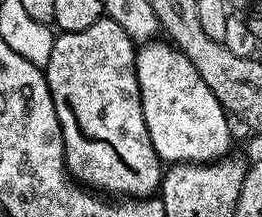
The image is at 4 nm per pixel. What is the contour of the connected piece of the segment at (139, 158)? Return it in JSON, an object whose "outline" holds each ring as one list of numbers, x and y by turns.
{"outline":[[103,16,91,28,83,28,83,32,58,33,53,40,51,48,51,60,43,67,45,79,51,88,51,100,55,104,55,116,59,116,59,128,63,132,63,144,65,145,65,167,80,185,105,196,120,196,127,198,147,198,158,193,163,177,163,163,161,157,155,152,155,144,151,144,151,136,147,132,147,124,143,120,143,104,139,92,139,80,137,79,137,50,135,43,129,39,127,32,115,24,108,16]]}

